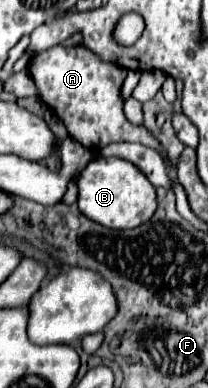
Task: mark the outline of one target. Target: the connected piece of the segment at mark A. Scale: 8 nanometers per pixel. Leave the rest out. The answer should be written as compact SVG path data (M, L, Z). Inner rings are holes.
M84 45L78 47L52 47L50 51L42 51L32 57L30 75L38 87L40 99L62 119L68 135L84 147L106 147L116 141L142 143L146 147L154 147L160 153L162 145L150 135L146 127L132 125L122 113L120 89L126 79L126 69L102 61L98 55L88 51Z

